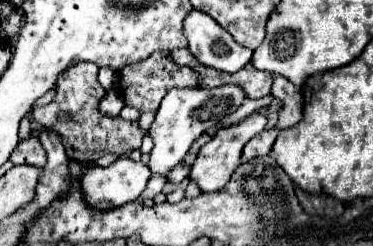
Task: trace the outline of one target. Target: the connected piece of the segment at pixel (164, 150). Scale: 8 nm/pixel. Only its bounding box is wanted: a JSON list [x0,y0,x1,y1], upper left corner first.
[148,84,246,176]

